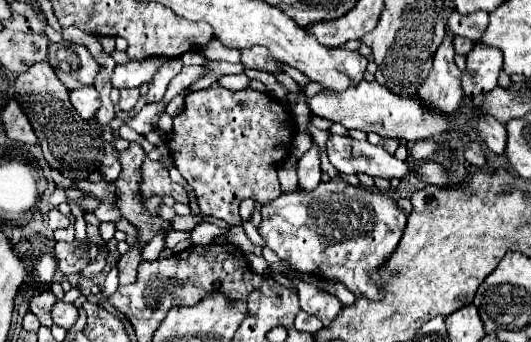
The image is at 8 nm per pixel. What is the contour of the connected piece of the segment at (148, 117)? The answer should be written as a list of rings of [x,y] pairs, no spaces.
[[[149,103],[149,105],[145,105],[145,107],[139,111],[139,115],[137,115],[135,119],[127,121],[127,125],[133,127],[137,133],[147,135],[151,129],[157,127],[157,119],[159,119],[159,113],[161,113],[161,111],[163,111],[163,105],[161,105],[161,103]]]

